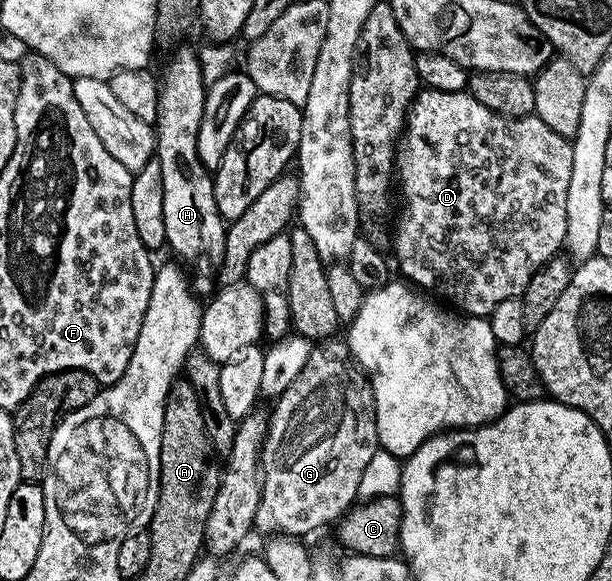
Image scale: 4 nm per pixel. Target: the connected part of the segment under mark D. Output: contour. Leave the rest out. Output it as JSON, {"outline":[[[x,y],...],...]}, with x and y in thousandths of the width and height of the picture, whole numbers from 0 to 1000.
{"outline":[[[691,151],[670,184],[663,220],[647,250],[647,305],[649,310],[657,310],[657,332],[663,337],[663,368],[652,377],[650,389],[644,394],[642,448],[647,456],[650,448],[658,470],[655,475],[665,485],[704,506],[724,504],[737,518],[734,523],[757,540],[799,547],[810,522],[824,522],[824,515],[838,511],[851,513],[856,494],[863,494],[863,480],[869,480],[876,465],[920,427],[925,413],[928,308],[935,308],[935,253],[926,238],[902,225],[879,200],[825,201],[791,184],[791,177],[768,165],[766,158],[727,160]]]}

